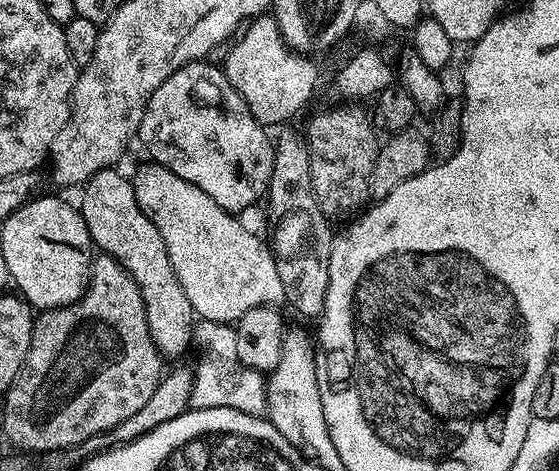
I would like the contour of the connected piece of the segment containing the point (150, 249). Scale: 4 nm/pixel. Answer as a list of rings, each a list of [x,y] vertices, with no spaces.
[[[110,167],[100,169],[94,177],[90,177],[83,186],[79,208],[81,217],[87,223],[87,231],[91,235],[94,246],[104,256],[113,257],[131,275],[141,292],[141,298],[145,304],[145,314],[147,315],[147,327],[151,331],[151,339],[155,347],[162,355],[162,358],[177,357],[180,353],[190,352],[193,345],[193,330],[195,328],[195,314],[175,271],[171,267],[171,259],[167,255],[167,247],[163,243],[163,235],[147,219],[147,215],[137,205],[135,193],[133,191],[132,180],[128,176],[124,177],[121,173],[116,173],[116,168]]]

